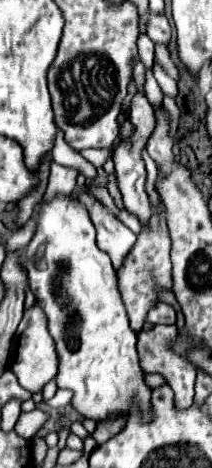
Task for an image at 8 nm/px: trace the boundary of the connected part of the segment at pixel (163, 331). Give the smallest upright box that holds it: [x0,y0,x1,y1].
[137,326,195,408]

